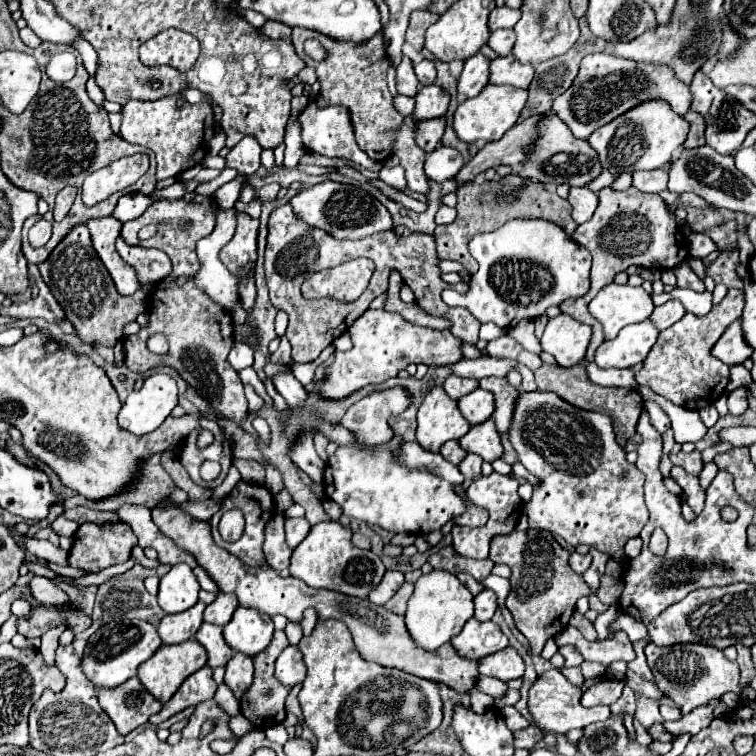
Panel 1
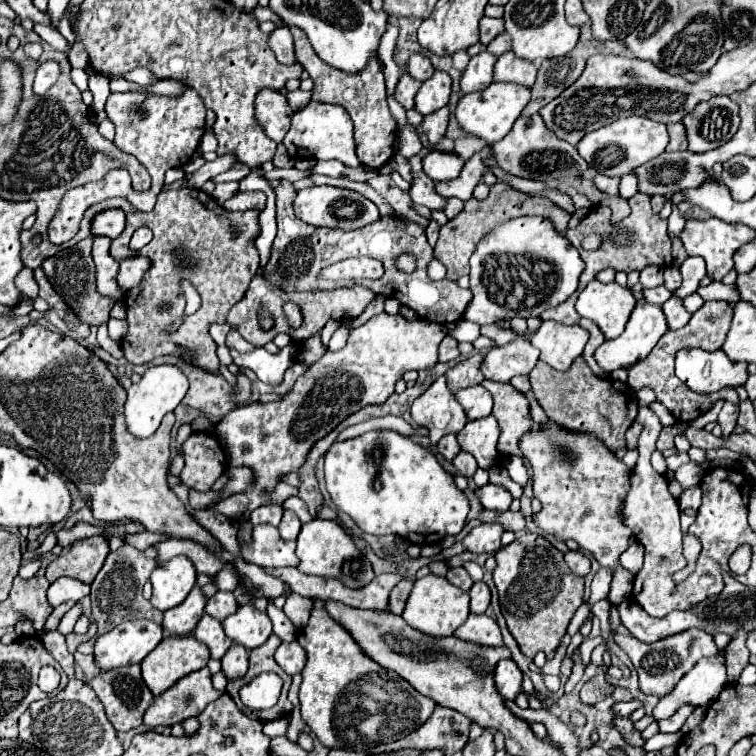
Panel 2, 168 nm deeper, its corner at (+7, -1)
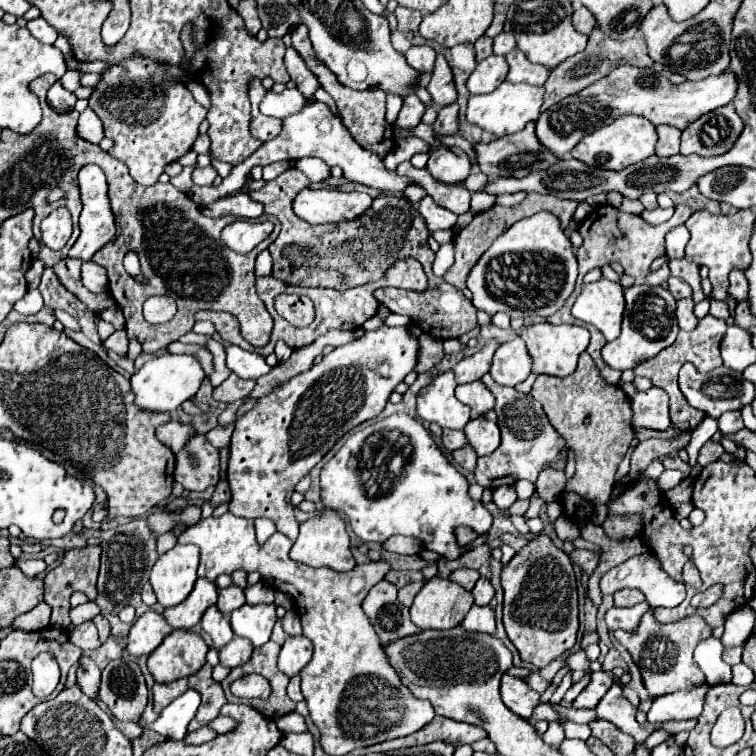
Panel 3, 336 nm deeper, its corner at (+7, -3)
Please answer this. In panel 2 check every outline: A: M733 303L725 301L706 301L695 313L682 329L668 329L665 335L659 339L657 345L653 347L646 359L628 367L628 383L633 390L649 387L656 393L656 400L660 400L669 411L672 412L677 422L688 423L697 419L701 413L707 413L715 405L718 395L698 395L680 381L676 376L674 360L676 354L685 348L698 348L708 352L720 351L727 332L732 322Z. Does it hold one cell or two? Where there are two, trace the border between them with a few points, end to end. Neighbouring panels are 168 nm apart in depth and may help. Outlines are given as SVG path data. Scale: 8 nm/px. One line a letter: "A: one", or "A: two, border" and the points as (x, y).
A: one

